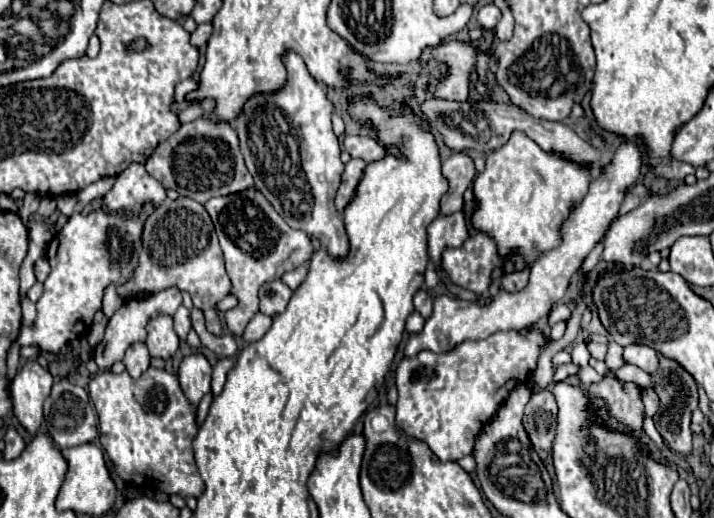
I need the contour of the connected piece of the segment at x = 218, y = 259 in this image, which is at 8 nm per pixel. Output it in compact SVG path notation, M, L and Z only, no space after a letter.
M178 197L176 201L166 199L144 221L140 265L136 267L136 277L128 281L128 297L140 291L154 293L168 287L178 287L180 291L190 293L194 305L206 315L208 331L214 335L222 333L216 303L230 293L230 279L224 269L222 249L208 211L188 197Z

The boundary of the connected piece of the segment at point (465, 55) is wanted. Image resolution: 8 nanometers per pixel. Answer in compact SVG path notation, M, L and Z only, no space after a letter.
M448 41L438 47L428 47L422 57L422 61L428 59L438 59L448 67L446 77L440 81L438 87L432 89L432 93L440 99L450 99L450 101L466 101L468 97L468 75L472 69L478 71L478 83L476 89L482 95L488 95L488 85L486 85L486 75L488 71L496 69L496 59L490 57L488 53L478 53L470 43L462 41Z

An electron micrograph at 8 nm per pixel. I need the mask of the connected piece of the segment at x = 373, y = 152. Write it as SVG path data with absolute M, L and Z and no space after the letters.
M346 135L344 137L344 147L350 153L350 157L360 157L366 163L382 159L388 151L382 145L378 145L372 137L350 137L350 135Z

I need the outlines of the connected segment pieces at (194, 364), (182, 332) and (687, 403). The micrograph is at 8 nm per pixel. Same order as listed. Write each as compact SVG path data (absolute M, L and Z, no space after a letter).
M190 353L180 361L178 379L182 391L194 405L198 405L200 399L210 391L210 375L212 367L202 353Z
M180 305L178 311L174 313L174 331L176 331L176 335L180 339L186 339L190 329L192 329L192 325L190 325L190 311L184 305Z
M658 355L658 369L650 377L652 377L652 389L660 397L660 407L654 415L658 433L668 441L668 445L674 451L678 451L682 455L690 455L690 451L692 451L692 431L690 431L692 411L698 409L698 385L694 381L694 377L680 363L676 363L664 355Z

